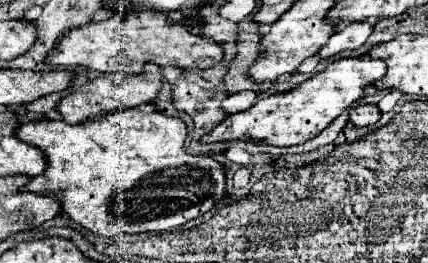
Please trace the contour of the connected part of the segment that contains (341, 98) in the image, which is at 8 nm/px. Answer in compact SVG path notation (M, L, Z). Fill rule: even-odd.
M344 58L328 64L328 68L310 80L302 82L290 92L274 94L268 98L258 100L252 108L230 114L216 126L202 142L226 142L226 140L250 140L258 144L272 144L272 146L296 146L304 140L312 140L318 136L336 116L342 114L352 102L360 100L366 86L374 84L386 72L384 60L372 58Z

